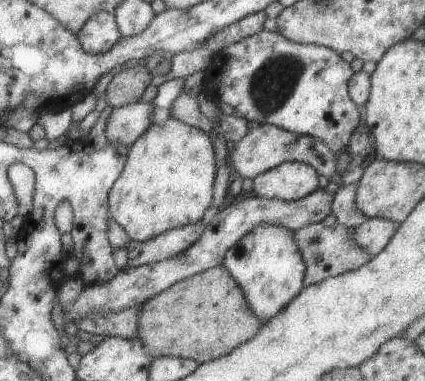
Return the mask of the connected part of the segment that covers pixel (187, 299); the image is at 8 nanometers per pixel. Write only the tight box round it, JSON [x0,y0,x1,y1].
[138,264,265,364]

